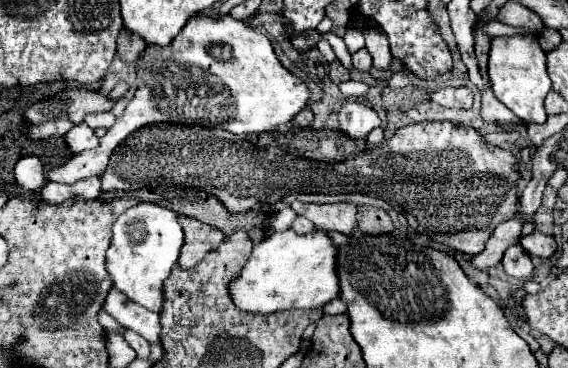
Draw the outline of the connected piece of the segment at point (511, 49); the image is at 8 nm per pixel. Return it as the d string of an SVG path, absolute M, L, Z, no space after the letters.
M508 35L492 37L490 57L488 57L488 75L492 81L494 97L504 103L522 123L544 123L544 99L550 91L550 77L546 73L546 53L542 51L536 35Z

